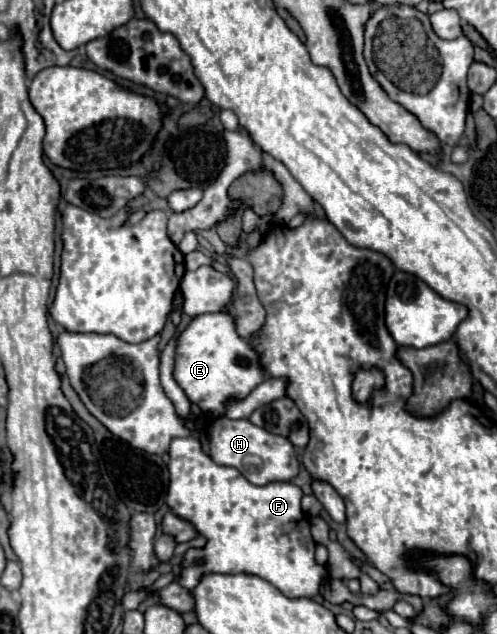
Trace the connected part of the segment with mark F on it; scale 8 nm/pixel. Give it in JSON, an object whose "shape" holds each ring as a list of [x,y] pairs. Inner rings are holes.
{"shape":[[[176,337],[168,341],[166,349],[162,351],[162,359],[160,359],[160,381],[162,381],[162,389],[166,393],[166,397],[174,403],[178,417],[184,421],[184,425],[188,427],[190,435],[184,439],[174,439],[170,443],[170,463],[168,463],[168,471],[170,471],[170,491],[168,491],[168,505],[176,515],[182,515],[184,519],[190,519],[190,523],[194,523],[198,527],[198,533],[204,535],[208,539],[204,549],[190,549],[184,557],[184,569],[182,569],[182,577],[180,577],[180,585],[186,589],[196,587],[198,579],[204,573],[252,573],[258,575],[262,579],[266,579],[268,583],[272,583],[276,589],[280,589],[284,595],[290,597],[314,597],[320,591],[320,583],[326,575],[326,567],[318,565],[314,561],[314,539],[310,535],[310,525],[308,519],[304,517],[302,509],[300,509],[300,499],[302,499],[302,491],[300,487],[292,485],[292,483],[268,483],[268,485],[252,485],[250,481],[246,481],[242,477],[242,473],[234,467],[222,467],[218,463],[214,463],[204,451],[202,451],[202,443],[200,443],[200,433],[194,425],[194,421],[190,419],[190,401],[184,395],[184,391],[180,389],[180,385],[174,381],[172,377],[172,369],[174,369],[174,343]],[[194,559],[204,559],[204,565],[194,565]]]}

